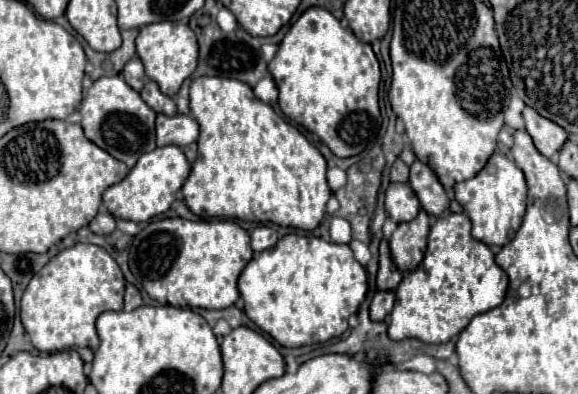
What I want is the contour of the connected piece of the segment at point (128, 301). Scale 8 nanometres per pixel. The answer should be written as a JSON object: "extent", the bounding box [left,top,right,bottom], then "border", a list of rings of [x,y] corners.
{"extent":[124,284,142,310],"border":[[[126,284],[124,308],[126,308],[126,310],[134,310],[134,308],[138,308],[138,306],[142,306],[142,296],[140,296],[138,288],[136,288],[136,286],[132,286],[132,284]]]}

